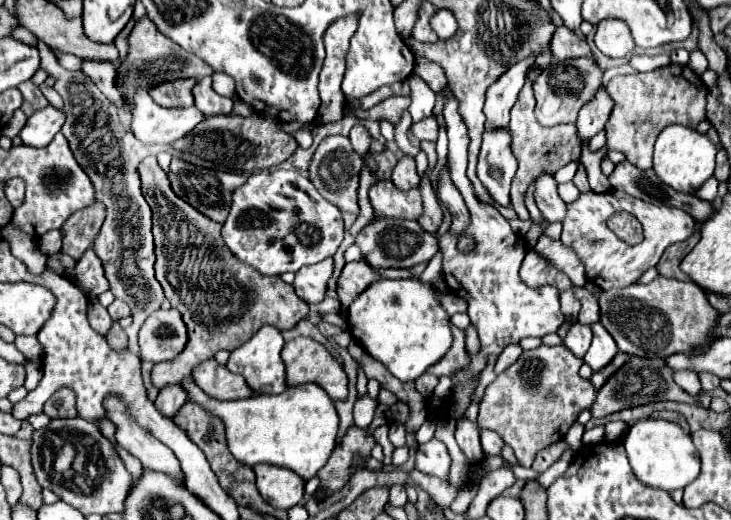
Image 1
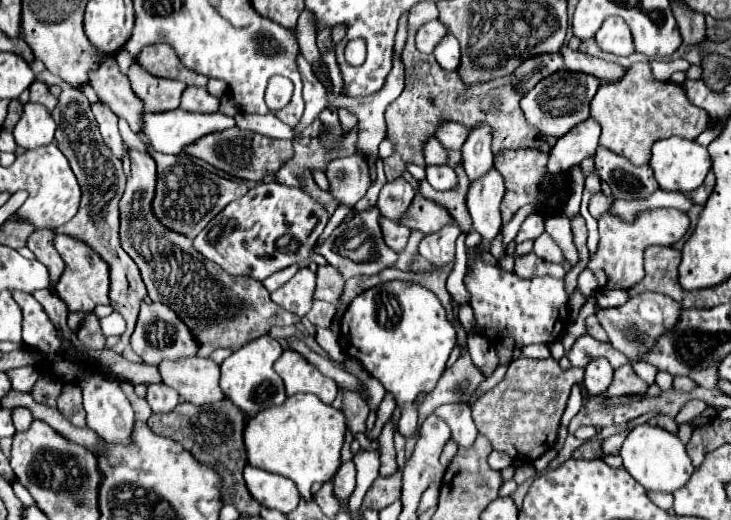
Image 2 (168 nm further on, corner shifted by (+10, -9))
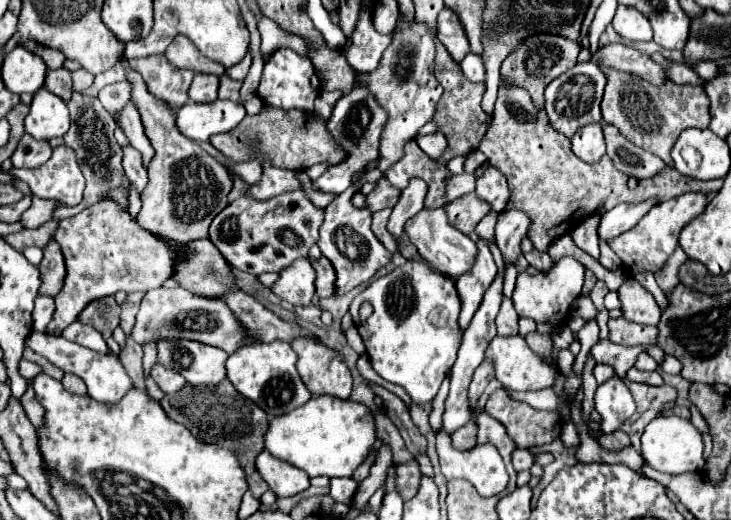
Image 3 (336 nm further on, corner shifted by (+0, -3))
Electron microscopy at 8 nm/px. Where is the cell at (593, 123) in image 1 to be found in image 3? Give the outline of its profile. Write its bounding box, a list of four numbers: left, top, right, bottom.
[572,123,606,163]

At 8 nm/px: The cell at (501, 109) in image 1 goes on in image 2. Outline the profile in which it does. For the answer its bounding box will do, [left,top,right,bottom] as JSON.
[462,125,492,181]

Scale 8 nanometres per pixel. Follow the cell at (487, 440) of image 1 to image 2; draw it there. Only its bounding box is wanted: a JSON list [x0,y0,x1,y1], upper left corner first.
[488,451,512,471]

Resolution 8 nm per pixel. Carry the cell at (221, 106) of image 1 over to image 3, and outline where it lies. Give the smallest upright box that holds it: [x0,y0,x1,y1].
[190,73,218,103]

